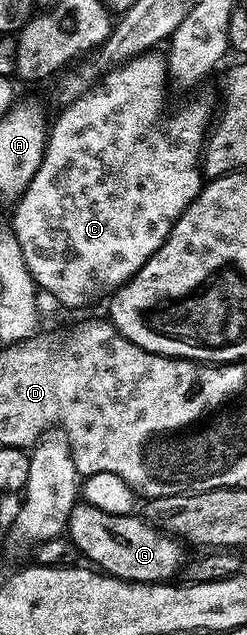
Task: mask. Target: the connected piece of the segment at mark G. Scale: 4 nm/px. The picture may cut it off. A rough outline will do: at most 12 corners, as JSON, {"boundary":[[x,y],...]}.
{"boundary":[[80,502],[66,532],[89,565],[131,584],[167,584],[185,545],[133,514]]}

